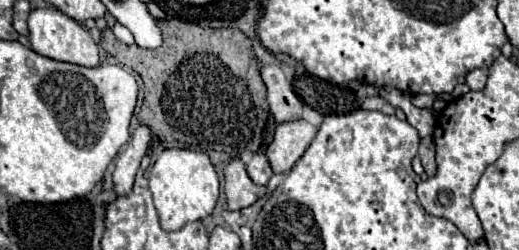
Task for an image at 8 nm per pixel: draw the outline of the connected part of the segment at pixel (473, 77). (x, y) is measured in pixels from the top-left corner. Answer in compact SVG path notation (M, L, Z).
M477 68L477 70L469 72L469 76L467 76L467 84L469 84L471 90L481 90L481 88L485 86L487 78L489 78L489 70L487 70L487 68Z

